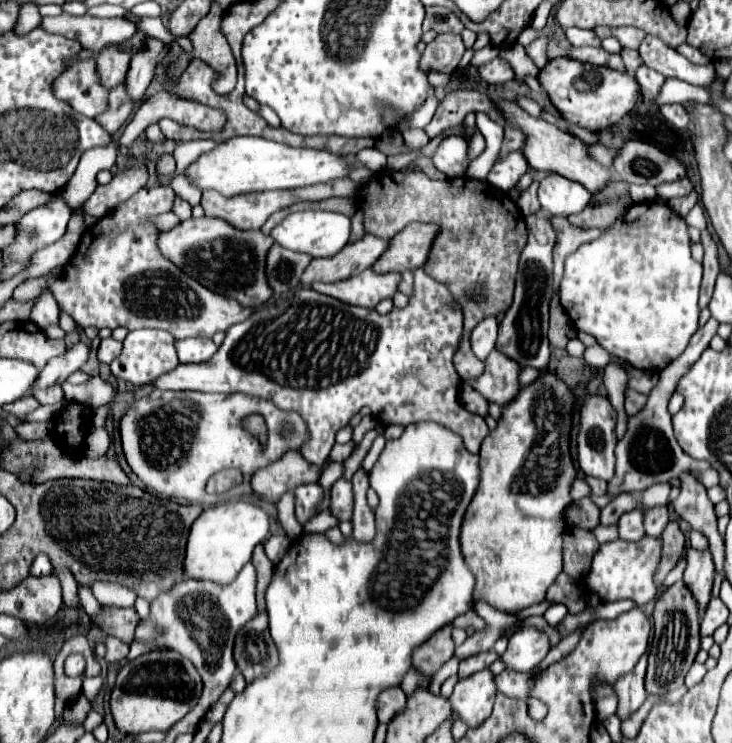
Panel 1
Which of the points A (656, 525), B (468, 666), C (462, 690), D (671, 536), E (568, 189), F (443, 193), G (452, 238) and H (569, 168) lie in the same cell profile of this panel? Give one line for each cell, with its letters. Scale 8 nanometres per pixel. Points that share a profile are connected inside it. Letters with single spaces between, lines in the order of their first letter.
A
B
C
D
E
F G
H

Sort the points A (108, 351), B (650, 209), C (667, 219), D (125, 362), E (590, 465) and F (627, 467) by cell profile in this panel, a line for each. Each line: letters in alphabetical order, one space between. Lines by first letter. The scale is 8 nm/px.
A
B C
D
E
F

